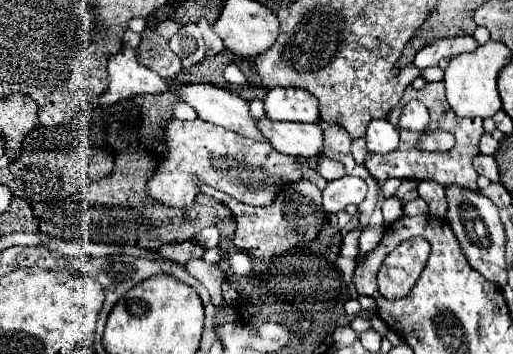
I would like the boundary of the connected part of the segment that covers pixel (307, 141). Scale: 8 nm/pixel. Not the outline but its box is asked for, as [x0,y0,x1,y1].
[256,117,322,157]

